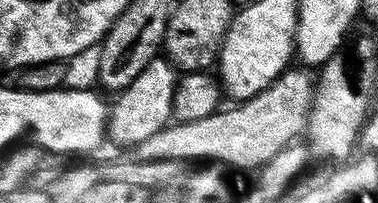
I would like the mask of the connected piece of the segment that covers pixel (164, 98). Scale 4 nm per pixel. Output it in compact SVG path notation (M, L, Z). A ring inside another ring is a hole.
M155 59L133 81L119 90L120 98L111 102L108 111L106 137L116 145L135 147L142 139L150 139L159 129L173 120L172 100L176 94L177 70L167 59Z

